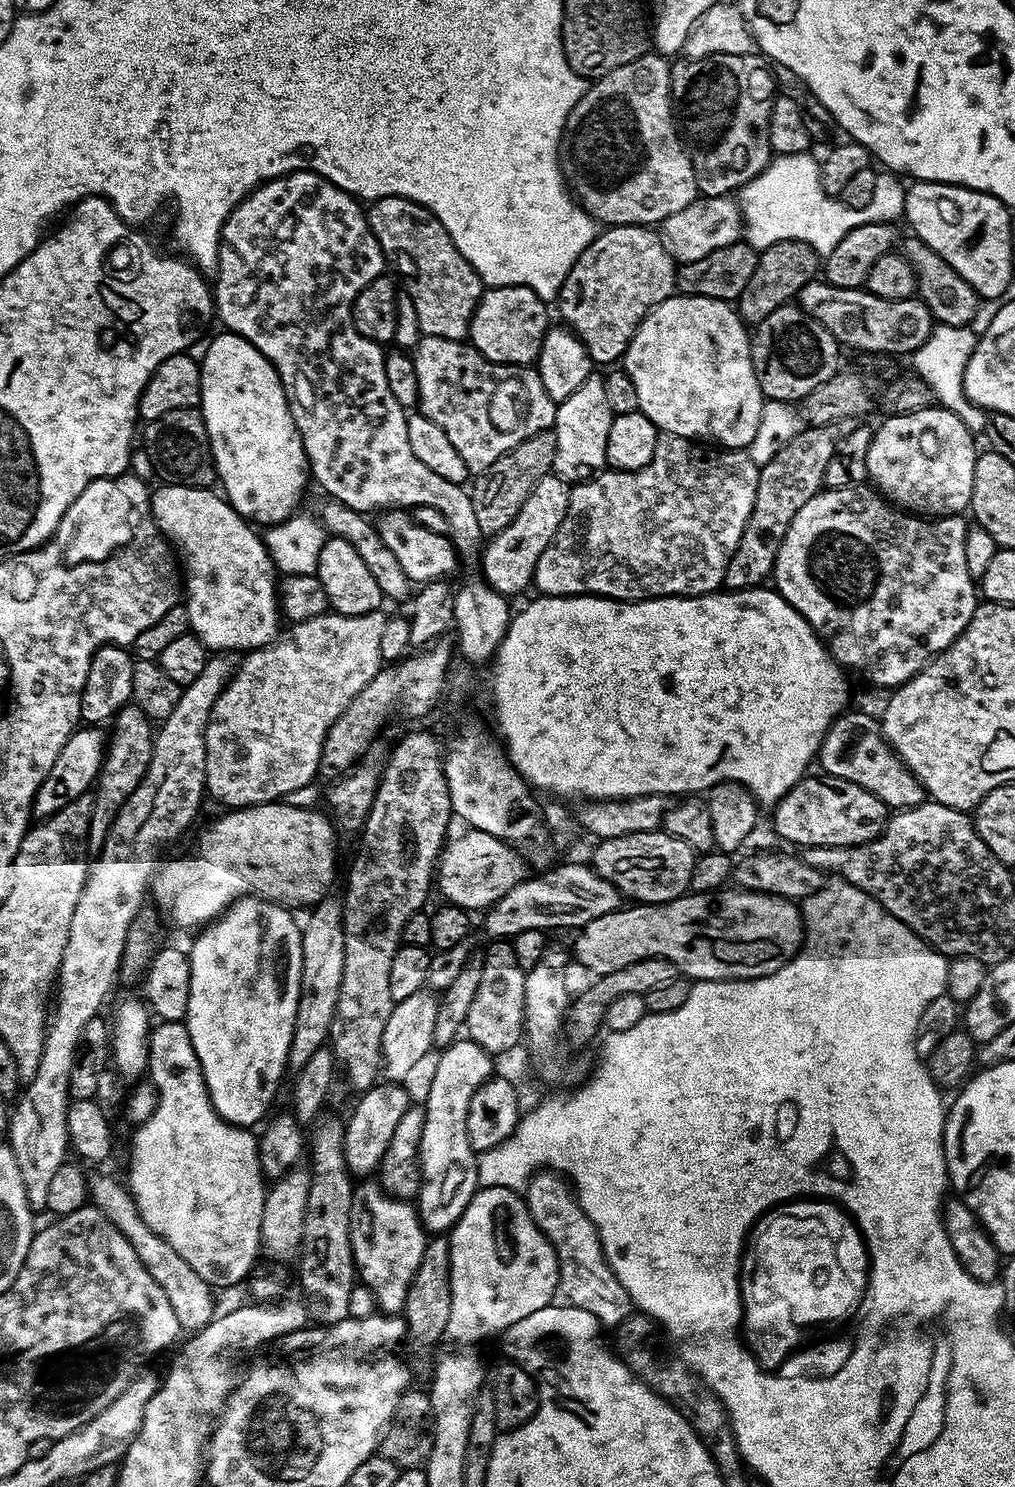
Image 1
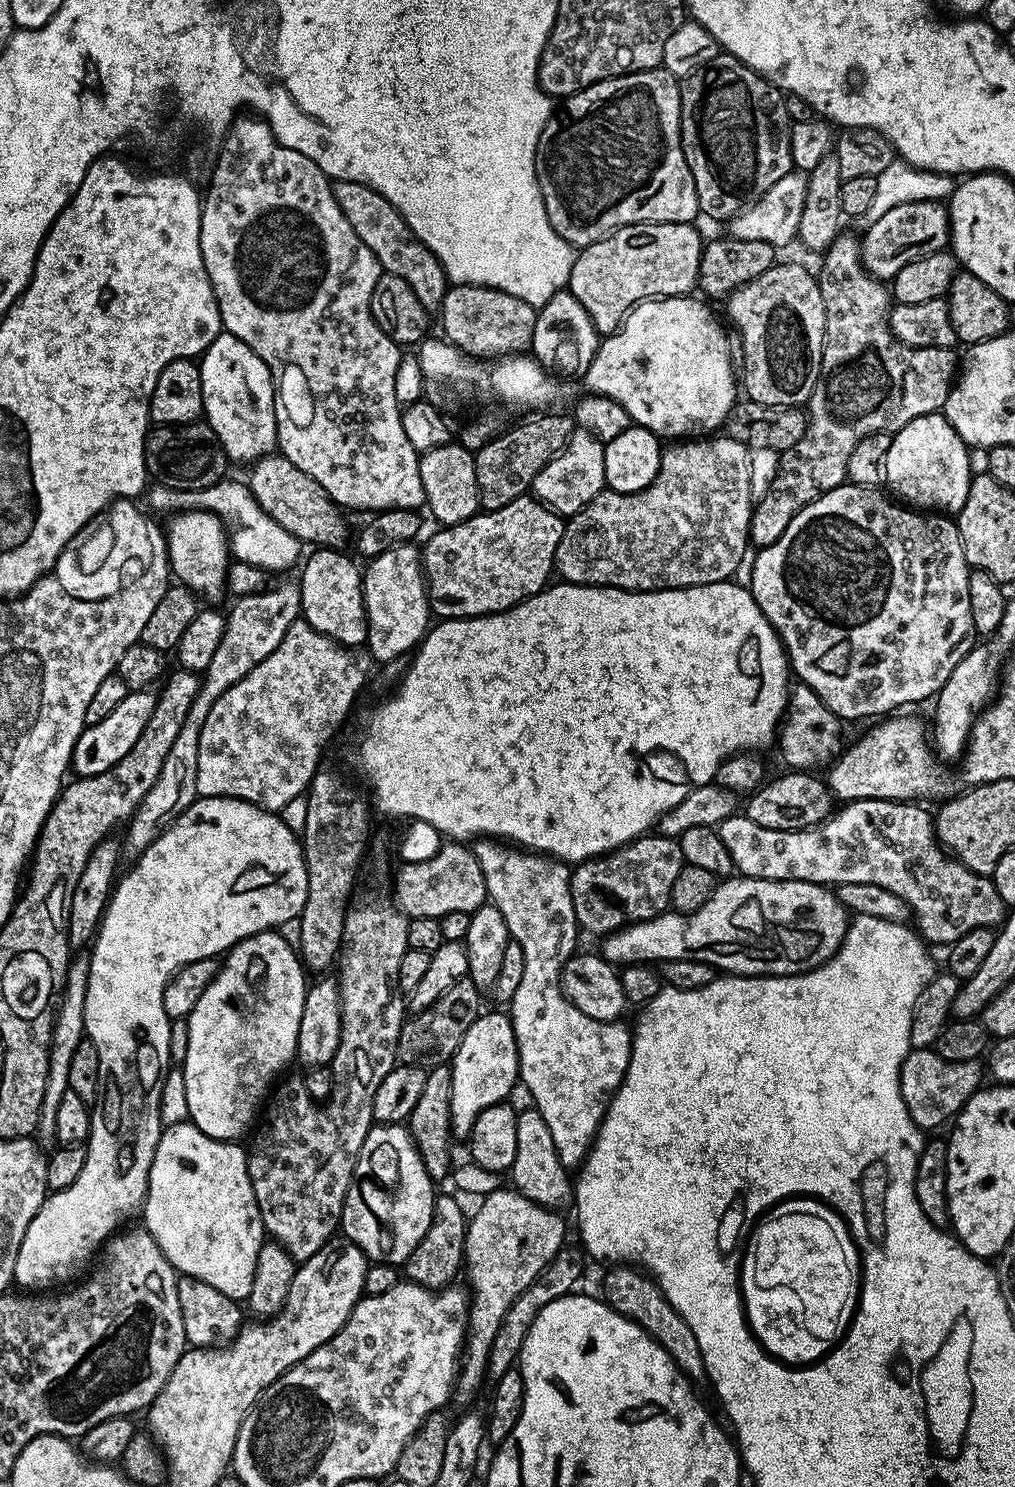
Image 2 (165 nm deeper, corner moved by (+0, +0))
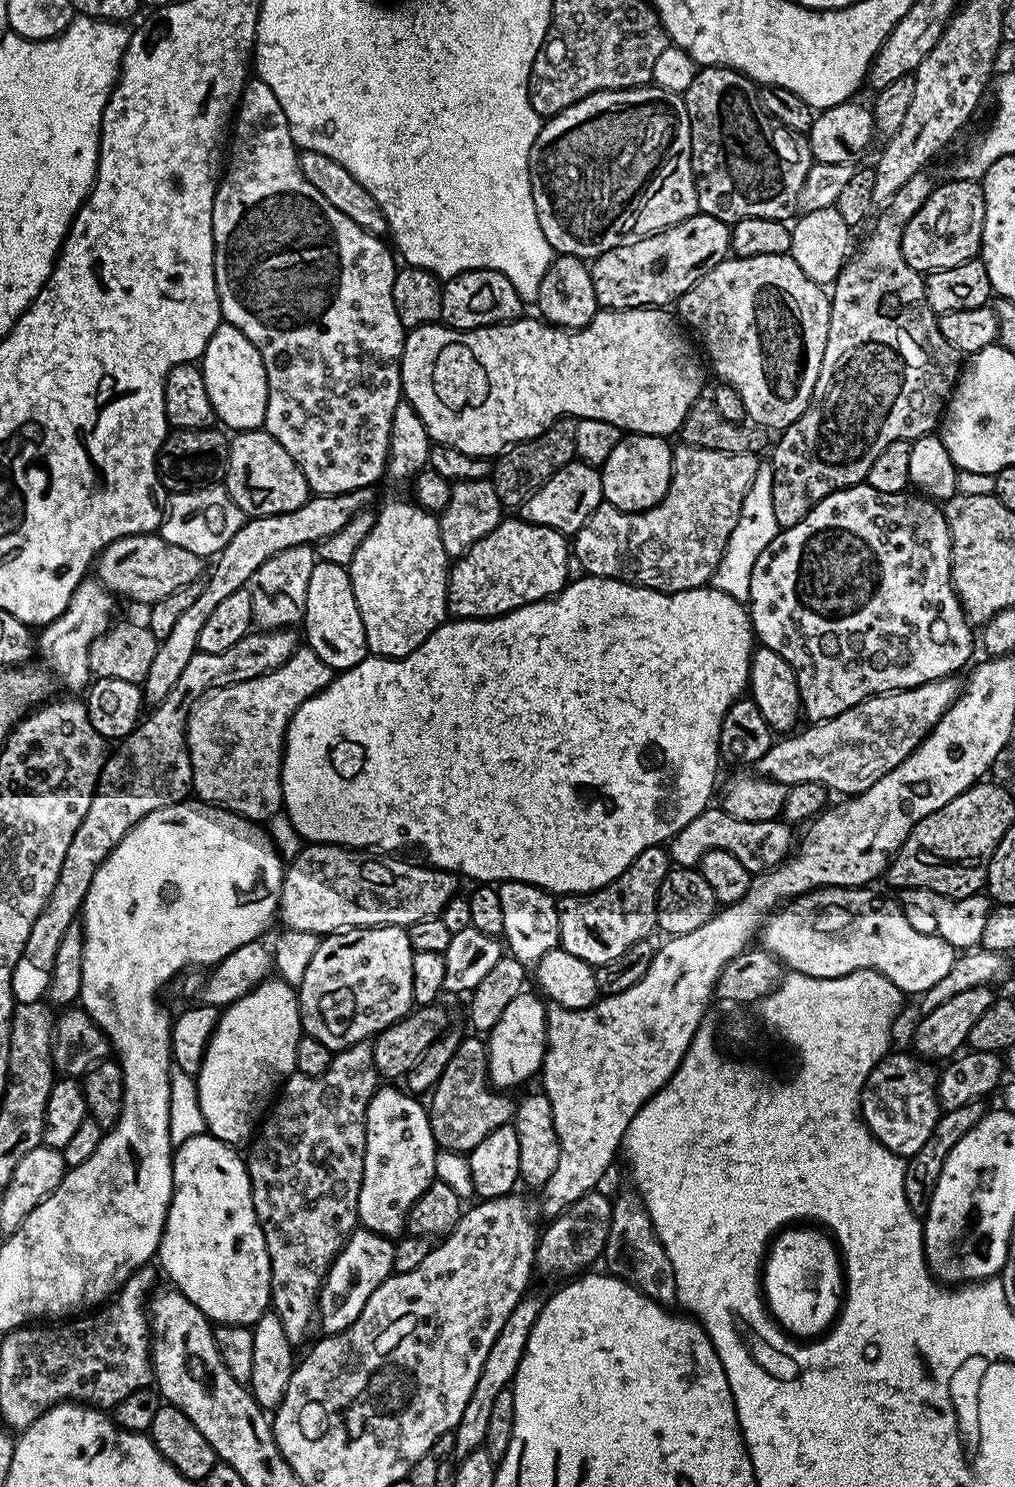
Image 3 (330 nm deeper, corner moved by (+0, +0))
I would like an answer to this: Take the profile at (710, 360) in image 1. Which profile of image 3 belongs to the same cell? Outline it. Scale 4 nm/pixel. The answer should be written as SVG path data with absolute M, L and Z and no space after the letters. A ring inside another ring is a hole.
M660 306L600 310L585 328L575 330L558 328L540 318L535 318L536 320L521 318L512 320L509 324L495 324L489 328L469 328L467 330L449 328L440 322L424 324L420 328L411 329L404 338L404 353L400 359L402 396L407 404L414 406L414 410L418 410L418 418L422 418L428 431L429 440L446 446L454 446L454 450L462 450L462 454L467 456L495 458L511 445L520 444L523 440L536 439L547 428L552 427L557 420L565 418L582 420L598 418L602 422L614 422L614 426L618 426L628 434L672 438L679 433L686 414L690 414L690 406L694 406L694 402L701 399L703 392L700 391L704 388L705 365L698 352L698 357L696 357L691 342L684 337L685 329L682 327L681 321L671 311L669 312Z

